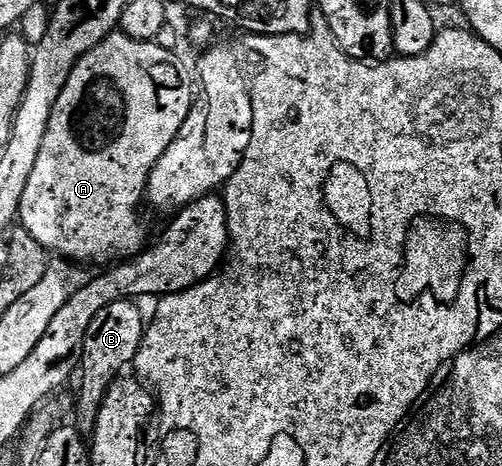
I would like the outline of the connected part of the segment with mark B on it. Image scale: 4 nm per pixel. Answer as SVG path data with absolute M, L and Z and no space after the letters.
M132 300L107 305L90 321L88 332L85 333L81 362L83 380L79 383L79 396L76 394L73 399L73 423L81 429L84 436L90 437L95 434L97 415L107 391L122 374L121 369L125 366L128 368L134 362L144 330L144 319Z

